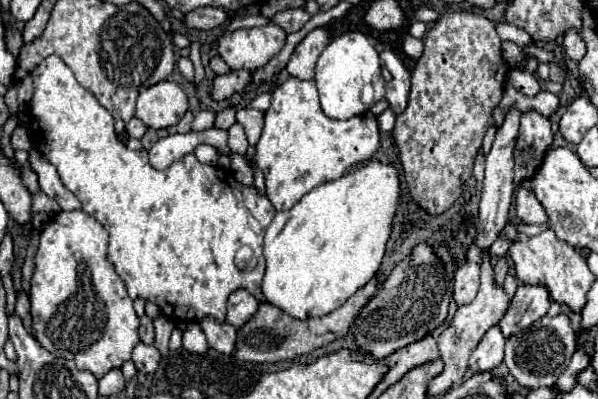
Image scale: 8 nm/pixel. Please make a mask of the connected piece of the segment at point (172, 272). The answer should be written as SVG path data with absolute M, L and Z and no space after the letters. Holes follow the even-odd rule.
M48 56L46 60L42 60L42 64L36 66L36 70L32 72L32 78L34 78L34 96L32 96L32 102L30 102L30 132L34 136L34 146L56 166L58 174L60 174L60 180L62 184L76 194L76 198L82 202L82 210L90 216L94 216L108 232L110 232L110 242L108 242L108 262L116 268L116 272L120 274L120 278L126 282L126 290L128 290L128 296L132 300L136 298L142 298L146 302L154 302L160 312L168 318L174 318L174 320L188 320L188 322L202 322L204 316L208 318L216 318L216 322L224 322L224 316L226 316L226 302L228 302L228 296L234 292L234 290L248 290L258 302L266 300L262 290L260 290L260 282L264 278L264 256L262 256L262 240L264 240L264 232L268 228L268 224L272 222L276 210L274 206L268 202L268 198L264 194L260 194L254 186L250 188L244 188L242 184L238 184L232 176L226 176L220 178L220 172L216 166L210 166L210 164L202 164L196 160L194 154L188 154L180 160L176 160L168 170L156 170L150 166L148 162L148 152L146 150L128 150L116 136L114 132L114 118L110 116L110 112L100 106L100 102L86 90L78 84L78 80L74 78L74 72L58 58L58 56ZM242 246L250 246L258 258L258 266L254 270L240 270L236 264L234 264L234 256L236 252L242 248Z

